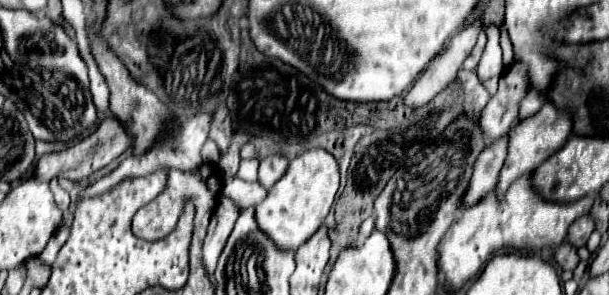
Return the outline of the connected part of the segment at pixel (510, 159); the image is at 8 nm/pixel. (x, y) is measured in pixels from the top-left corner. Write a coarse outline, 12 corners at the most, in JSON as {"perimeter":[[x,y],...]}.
{"perimeter":[[545,102],[509,130],[495,194],[567,142],[569,114]]}

